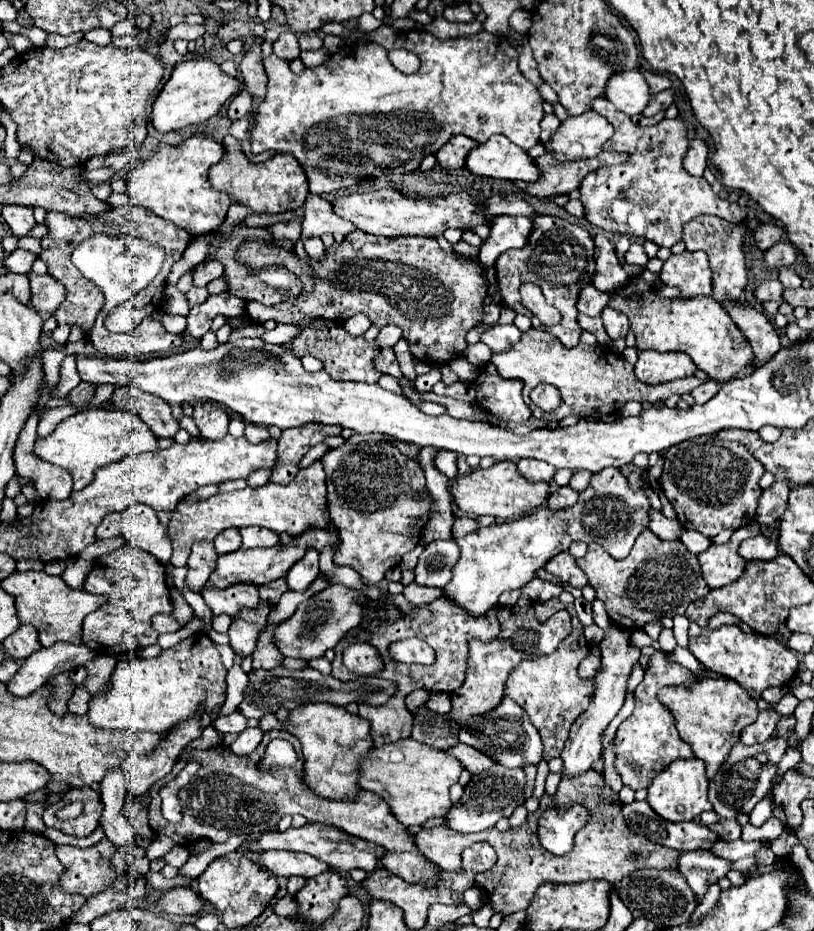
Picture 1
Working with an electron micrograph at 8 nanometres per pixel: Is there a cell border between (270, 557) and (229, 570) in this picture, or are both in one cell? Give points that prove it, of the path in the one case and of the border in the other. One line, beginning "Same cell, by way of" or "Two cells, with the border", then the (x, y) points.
Same cell, by way of (236, 568)

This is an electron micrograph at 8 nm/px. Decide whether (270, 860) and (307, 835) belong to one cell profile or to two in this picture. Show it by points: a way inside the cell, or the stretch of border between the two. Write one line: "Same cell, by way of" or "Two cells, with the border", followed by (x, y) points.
Two cells, with the border (257, 855), (266, 850), (303, 852), (327, 864), (329, 869)

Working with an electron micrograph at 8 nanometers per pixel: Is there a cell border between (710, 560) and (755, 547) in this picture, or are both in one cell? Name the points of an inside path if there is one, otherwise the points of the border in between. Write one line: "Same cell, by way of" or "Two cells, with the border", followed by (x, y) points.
Two cells, with the border (747, 562), (738, 552), (742, 542), (765, 533)

